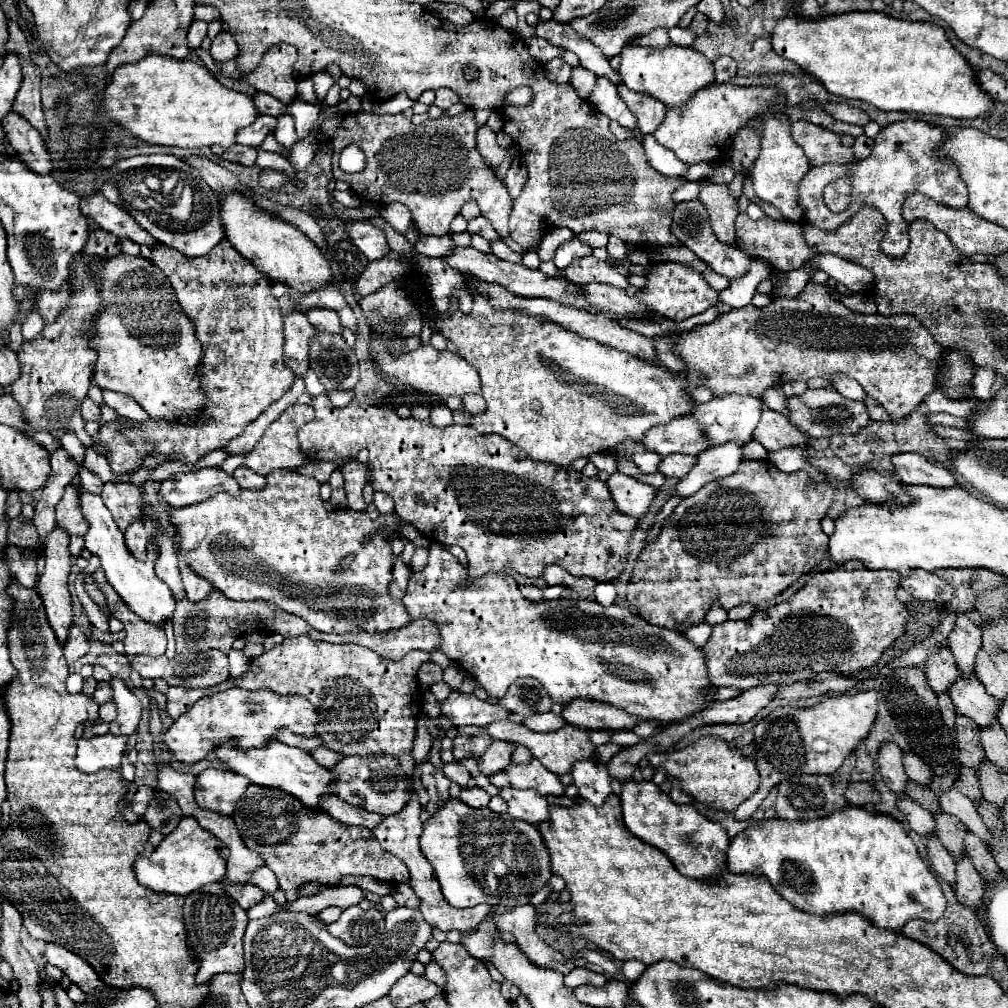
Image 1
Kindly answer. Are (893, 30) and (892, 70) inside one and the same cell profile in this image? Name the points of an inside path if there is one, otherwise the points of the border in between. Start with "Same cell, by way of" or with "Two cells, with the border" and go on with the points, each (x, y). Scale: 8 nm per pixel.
Same cell, by way of (884, 74)

